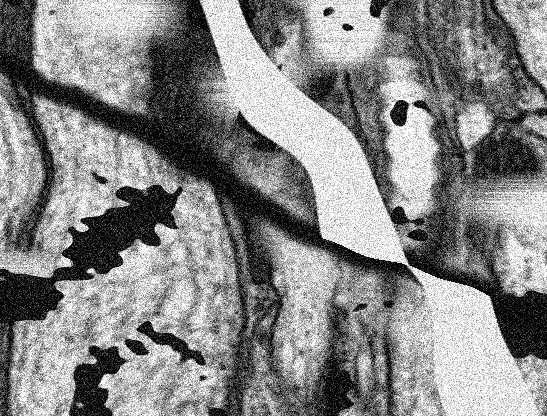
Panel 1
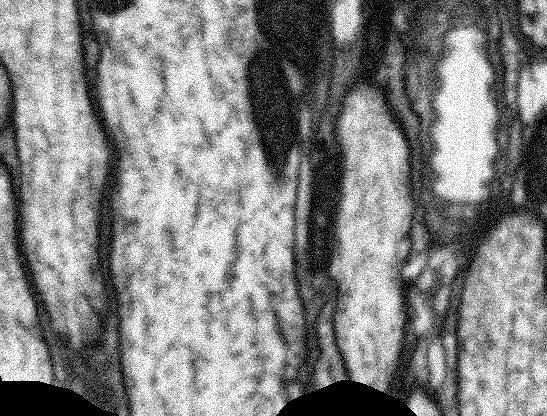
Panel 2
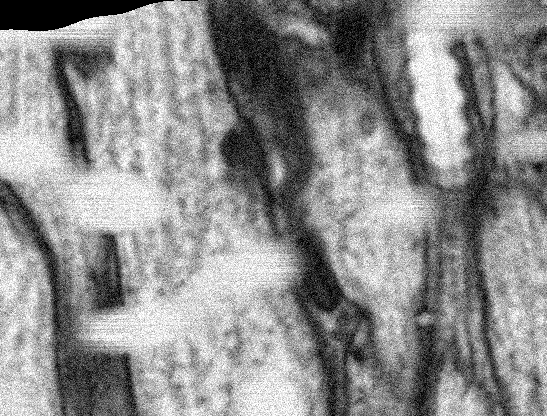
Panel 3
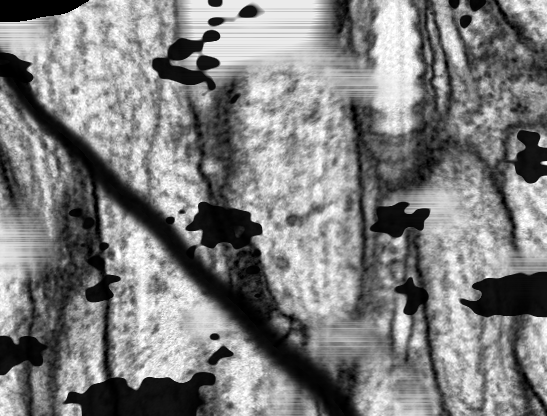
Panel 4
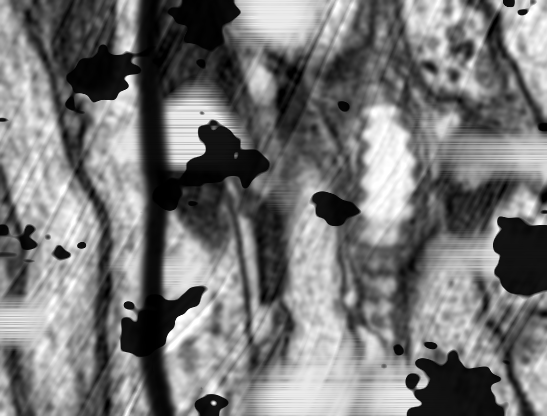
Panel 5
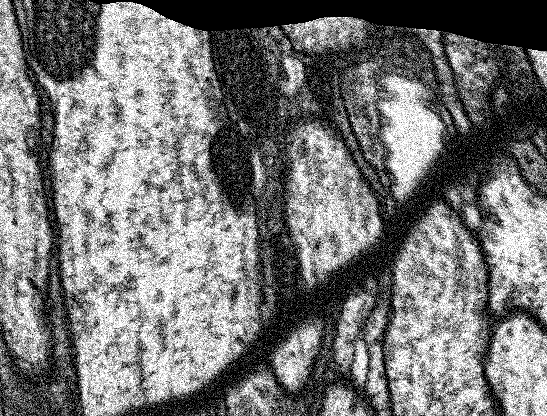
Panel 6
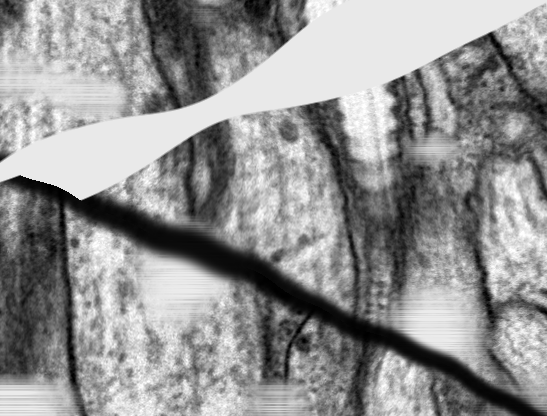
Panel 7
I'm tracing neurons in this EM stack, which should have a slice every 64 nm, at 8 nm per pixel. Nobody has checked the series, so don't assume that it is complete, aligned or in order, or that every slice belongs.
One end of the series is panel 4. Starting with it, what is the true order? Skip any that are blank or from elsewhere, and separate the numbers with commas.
4, 7, 3, 6, 1, 2, 5

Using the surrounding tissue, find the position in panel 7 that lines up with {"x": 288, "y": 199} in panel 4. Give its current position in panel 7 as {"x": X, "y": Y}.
{"x": 274, "y": 232}

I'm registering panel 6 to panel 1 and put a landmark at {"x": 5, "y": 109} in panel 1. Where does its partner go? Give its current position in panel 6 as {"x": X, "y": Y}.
{"x": 22, "y": 154}

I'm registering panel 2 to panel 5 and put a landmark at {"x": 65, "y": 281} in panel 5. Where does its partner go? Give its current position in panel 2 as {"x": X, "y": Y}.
{"x": 59, "y": 224}

